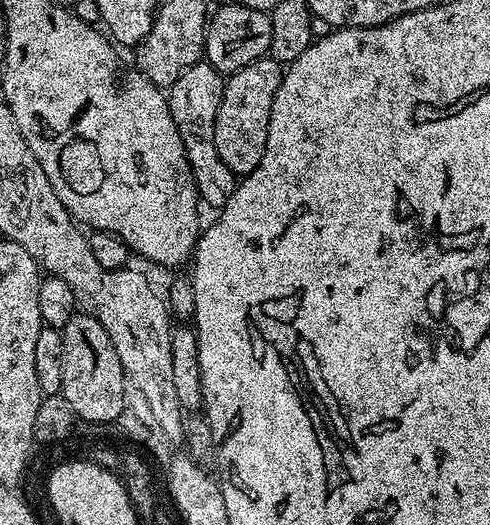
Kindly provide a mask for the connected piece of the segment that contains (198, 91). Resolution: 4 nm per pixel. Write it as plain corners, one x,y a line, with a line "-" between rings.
203,60
197,62
192,68
185,70
175,82
168,87
168,101
172,120
176,120
176,128
180,132
180,140
184,140
186,156
190,159
192,176
198,189
198,197
215,208
221,208
232,200
234,190
238,186
239,179
220,160
220,152
216,152
214,143
214,125
216,124
216,112
220,112
220,100
224,96
226,87
223,75
216,68

